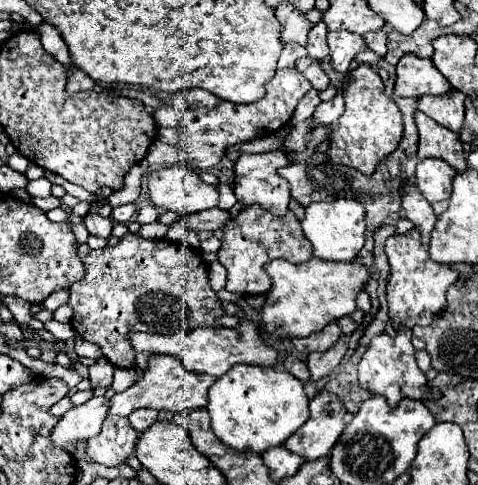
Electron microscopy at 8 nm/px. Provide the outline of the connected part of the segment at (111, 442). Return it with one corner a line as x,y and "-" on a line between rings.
107,416
99,436
87,442
85,454
103,466
119,466
127,462
127,458
135,450
139,434
129,424
127,418
121,416

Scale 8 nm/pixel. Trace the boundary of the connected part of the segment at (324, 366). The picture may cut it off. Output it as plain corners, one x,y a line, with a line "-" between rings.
337,342
333,348
329,348
327,352
313,352
309,358
307,358
307,368
311,372
311,378
309,382
315,384
319,382
321,378
329,376
337,364
341,362
341,358
345,356
345,350
347,350
347,344
345,342

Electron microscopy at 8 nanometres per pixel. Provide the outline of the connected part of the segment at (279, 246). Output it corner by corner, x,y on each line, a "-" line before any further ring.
253,204
249,208
243,208
237,218
229,220
223,226
223,240
217,252
217,260
229,272
225,290
235,292
239,296
255,296
255,294
265,294
271,288
271,280
263,270
267,262
281,258
301,264
311,258
311,252
313,248
309,240
303,236
301,224
293,216
293,212
287,212
285,216
279,218
279,216
271,216
267,210

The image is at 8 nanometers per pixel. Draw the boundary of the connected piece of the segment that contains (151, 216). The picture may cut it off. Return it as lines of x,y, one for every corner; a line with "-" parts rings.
147,204
143,206
139,212
137,212
137,218
141,224
149,224
149,222
155,222
157,220
157,210
153,204

